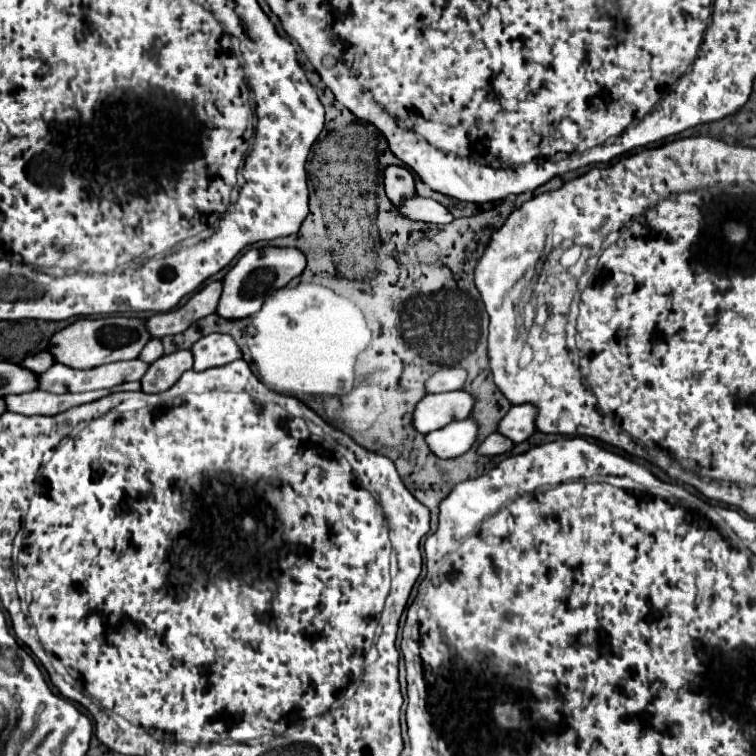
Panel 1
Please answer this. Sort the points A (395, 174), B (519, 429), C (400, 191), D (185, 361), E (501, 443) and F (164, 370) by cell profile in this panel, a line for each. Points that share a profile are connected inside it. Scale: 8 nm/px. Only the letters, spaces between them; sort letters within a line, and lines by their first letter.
A C
B
D F
E

